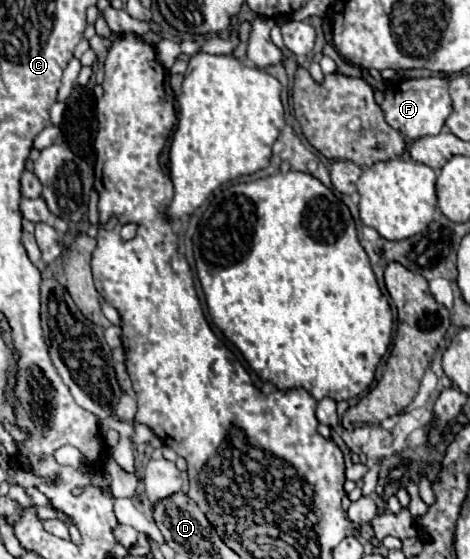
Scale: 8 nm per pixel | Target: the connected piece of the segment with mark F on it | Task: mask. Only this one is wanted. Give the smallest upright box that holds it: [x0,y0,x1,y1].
[381,78,453,140]

